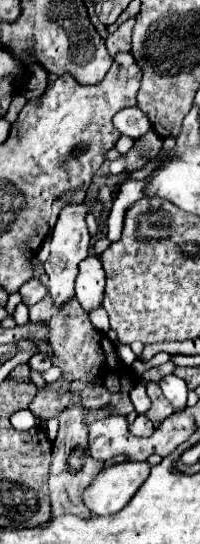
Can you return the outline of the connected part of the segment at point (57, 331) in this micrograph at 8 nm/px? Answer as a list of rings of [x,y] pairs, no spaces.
[[[47,292],[45,298],[29,308],[29,320],[35,324],[47,324],[51,328],[49,332],[49,348],[51,348],[51,364],[61,368],[61,378],[55,384],[47,384],[45,388],[39,388],[37,396],[33,398],[33,402],[29,404],[29,410],[35,414],[35,418],[39,420],[49,420],[53,416],[59,416],[59,438],[55,440],[55,448],[53,448],[53,462],[51,462],[51,476],[49,476],[49,494],[51,494],[51,516],[57,518],[61,514],[75,514],[79,518],[89,518],[91,512],[87,512],[87,508],[83,506],[83,502],[79,500],[83,488],[87,486],[87,482],[93,480],[95,472],[99,472],[105,462],[103,460],[95,460],[89,454],[89,444],[87,444],[87,436],[89,436],[89,426],[85,424],[85,414],[89,410],[101,410],[101,408],[111,408],[111,414],[115,416],[129,416],[133,412],[133,404],[129,400],[129,390],[137,384],[135,374],[131,370],[131,366],[125,366],[121,362],[121,358],[117,356],[115,344],[107,338],[107,334],[95,330],[89,322],[87,312],[81,308],[81,304],[73,298],[71,302],[67,302],[63,308],[55,308],[53,300]]]

